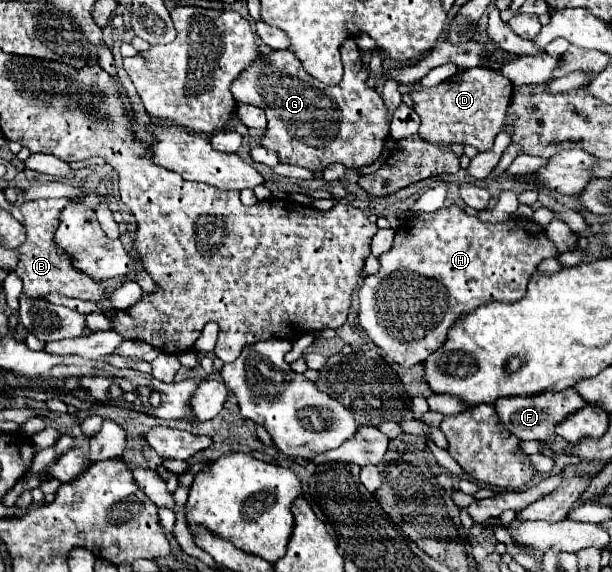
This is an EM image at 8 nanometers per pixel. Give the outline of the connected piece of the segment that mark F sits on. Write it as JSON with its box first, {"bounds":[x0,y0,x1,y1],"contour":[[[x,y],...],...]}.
{"bounds":[494,390,586,440],"contour":[[[562,390],[562,392],[542,392],[542,394],[534,394],[534,396],[516,396],[516,398],[500,398],[494,408],[498,414],[500,424],[504,424],[504,428],[514,434],[520,440],[548,440],[554,436],[554,426],[564,420],[566,416],[574,414],[576,410],[580,410],[586,402],[572,390]]]}

